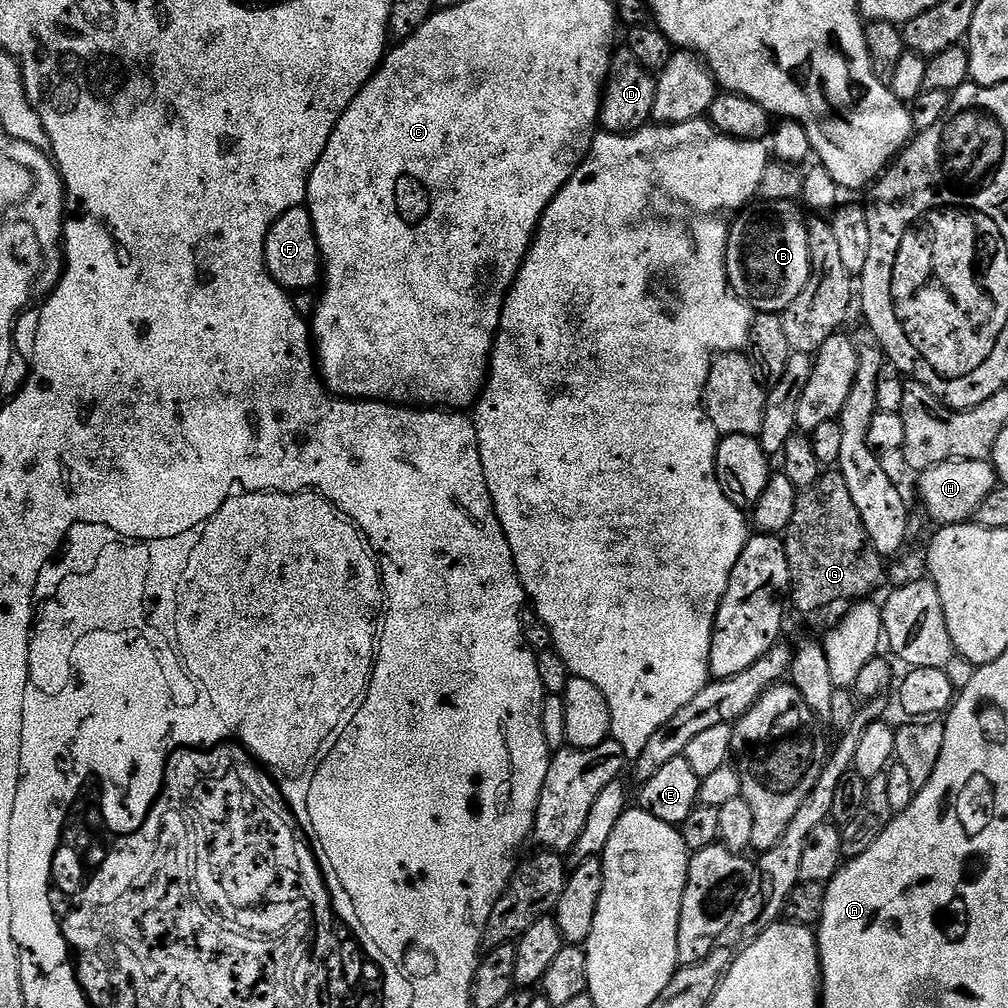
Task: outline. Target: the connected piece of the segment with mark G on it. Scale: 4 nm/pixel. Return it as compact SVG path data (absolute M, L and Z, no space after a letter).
M828 470L821 474L813 485L803 489L797 495L794 506L794 518L790 518L790 526L782 536L786 558L790 562L792 583L790 600L796 603L800 612L816 612L819 608L828 608L839 600L856 602L868 598L884 584L885 557L878 554L868 542L866 526L858 514L858 506L854 506L854 498L850 498L850 490L846 487L846 478L838 470Z

